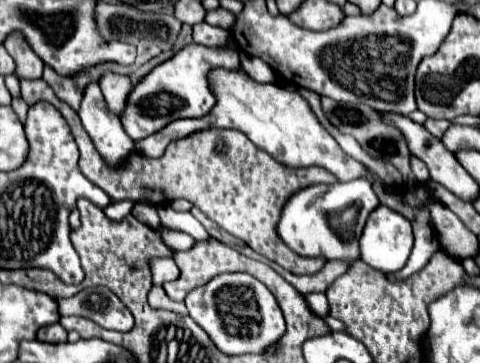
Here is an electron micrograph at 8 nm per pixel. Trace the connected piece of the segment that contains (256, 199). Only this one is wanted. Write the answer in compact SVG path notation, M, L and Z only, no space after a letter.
M41 78L35 82L21 82L21 96L29 106L37 104L39 100L45 100L61 112L79 146L81 158L78 165L81 172L95 186L99 186L111 200L151 200L155 204L165 204L177 198L185 198L193 206L203 210L223 230L243 240L249 248L277 262L285 270L293 274L315 274L323 268L323 262L319 262L319 258L297 258L297 254L291 254L291 250L287 250L287 246L279 242L275 226L279 222L279 208L283 206L289 194L311 184L335 182L335 178L331 178L327 170L297 168L297 172L293 174L271 154L257 148L239 130L203 130L199 134L193 134L191 138L171 142L159 160L145 158L135 152L129 156L125 166L113 169L99 158L99 152L91 146L91 138L87 138L87 132L83 130L79 116L65 102L53 98L53 90Z

